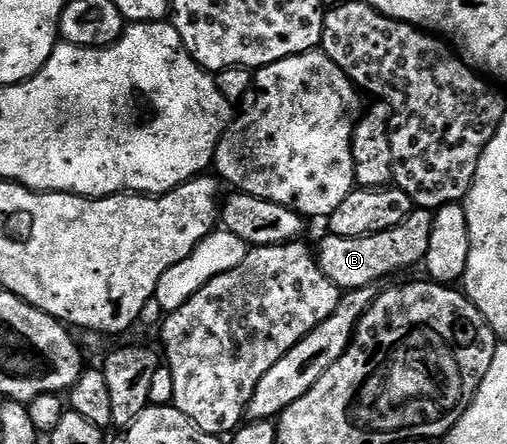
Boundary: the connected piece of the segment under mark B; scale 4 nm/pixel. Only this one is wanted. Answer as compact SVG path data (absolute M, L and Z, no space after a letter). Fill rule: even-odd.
M416 208L393 230L378 232L361 238L341 238L324 235L324 240L317 248L317 259L325 278L333 282L340 290L353 288L370 288L378 285L378 280L403 272L414 264L422 265L427 259L429 234L433 234L433 215L426 208Z

